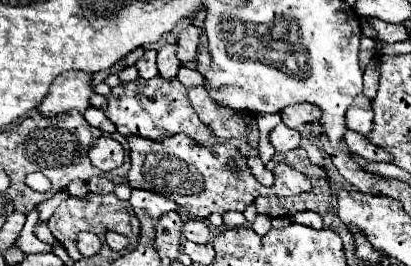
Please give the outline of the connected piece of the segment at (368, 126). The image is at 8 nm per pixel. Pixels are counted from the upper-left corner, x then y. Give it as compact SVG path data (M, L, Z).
M364 94L356 96L352 106L346 110L346 126L364 136L368 134L368 130L372 130L372 108L370 100Z

